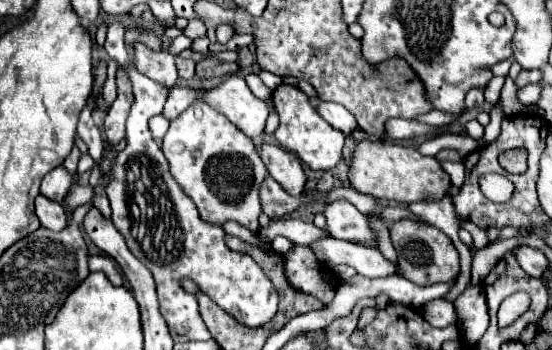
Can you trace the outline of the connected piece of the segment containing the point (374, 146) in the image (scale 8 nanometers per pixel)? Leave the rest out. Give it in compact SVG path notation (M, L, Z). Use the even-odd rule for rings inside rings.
M369 139L359 141L353 153L349 181L351 187L359 193L373 195L379 201L397 201L397 203L441 199L451 189L451 177L441 169L441 163L435 157L425 157L415 147L391 145Z

